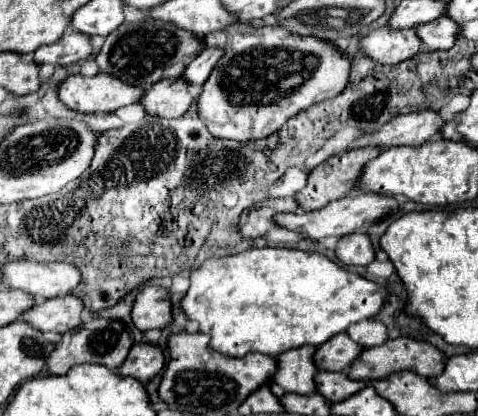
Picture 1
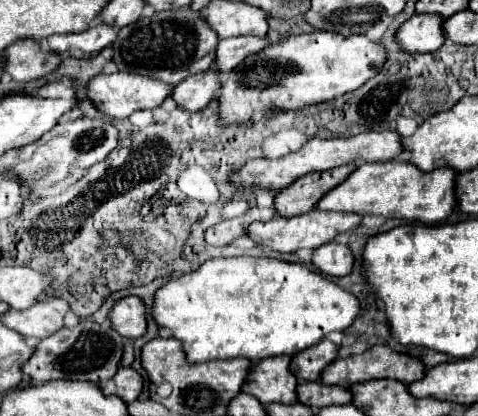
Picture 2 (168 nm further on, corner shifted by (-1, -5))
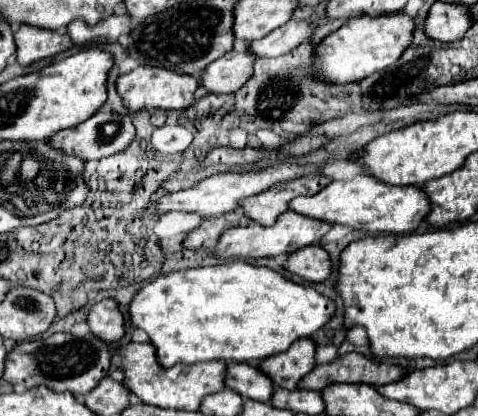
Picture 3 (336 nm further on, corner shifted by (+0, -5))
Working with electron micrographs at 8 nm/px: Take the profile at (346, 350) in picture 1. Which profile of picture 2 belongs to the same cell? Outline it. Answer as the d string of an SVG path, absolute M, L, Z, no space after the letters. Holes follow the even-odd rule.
M323 338L319 344L309 346L307 350L301 350L291 358L291 372L297 380L315 382L321 374L321 370L337 358L337 346Z

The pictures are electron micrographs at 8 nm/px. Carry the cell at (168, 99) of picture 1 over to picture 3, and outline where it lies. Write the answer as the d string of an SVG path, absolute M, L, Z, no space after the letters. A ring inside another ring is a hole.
M235 39L230 54L224 54L204 70L200 86L206 88L210 94L236 92L252 76L254 56L248 50L248 42Z

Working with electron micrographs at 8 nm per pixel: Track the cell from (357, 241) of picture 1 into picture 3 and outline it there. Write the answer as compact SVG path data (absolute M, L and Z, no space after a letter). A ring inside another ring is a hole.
M308 246L298 252L292 252L286 262L286 268L306 280L322 282L332 274L332 260L324 248Z

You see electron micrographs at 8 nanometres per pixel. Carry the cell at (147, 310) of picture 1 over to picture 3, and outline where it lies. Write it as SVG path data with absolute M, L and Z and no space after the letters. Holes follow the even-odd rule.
M104 298L102 302L94 304L88 314L88 324L94 332L94 336L102 338L108 344L120 342L126 334L126 322L118 308L118 302L114 298Z

